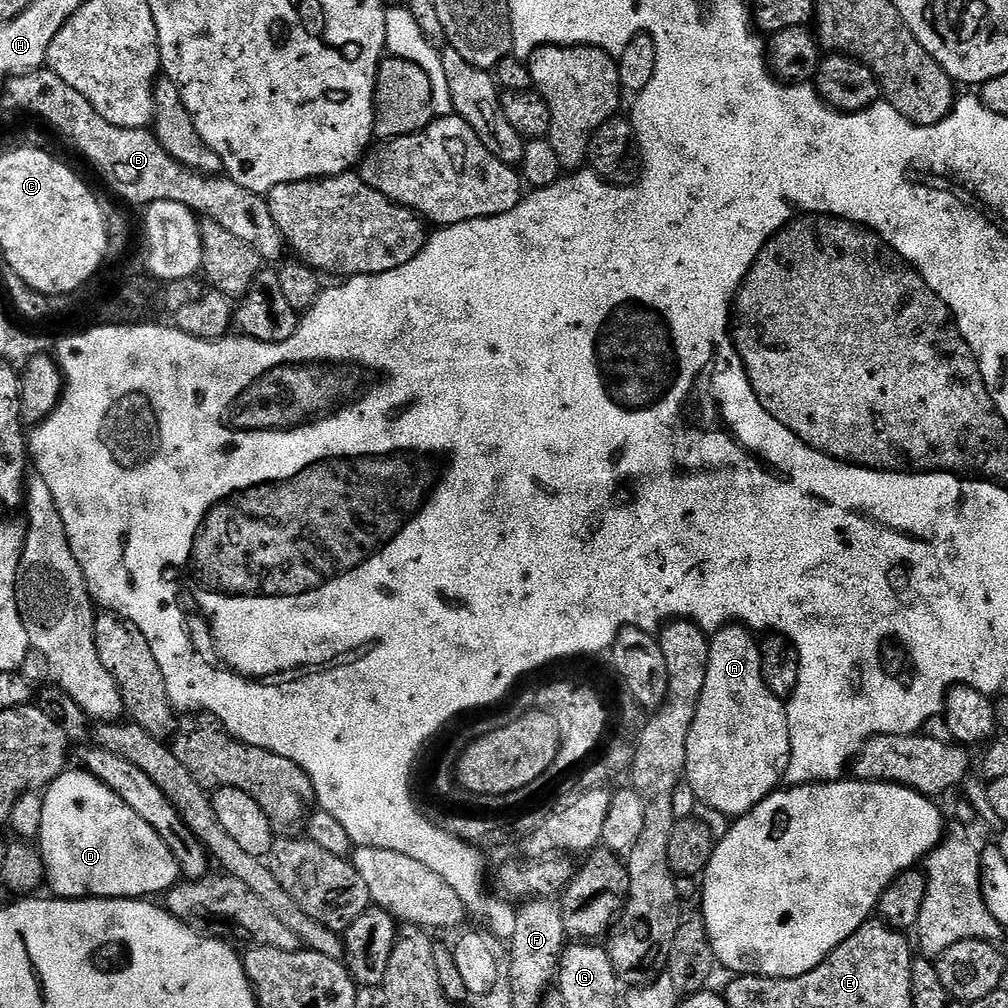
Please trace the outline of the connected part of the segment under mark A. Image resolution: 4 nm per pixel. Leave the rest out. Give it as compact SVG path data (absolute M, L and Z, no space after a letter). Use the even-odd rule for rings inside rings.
M733 622L715 633L708 646L706 682L702 686L700 701L696 703L694 722L686 742L686 784L692 787L693 794L706 807L724 816L739 818L781 787L791 753L788 708L781 697L769 690L762 678L762 658L757 637L749 629Z

